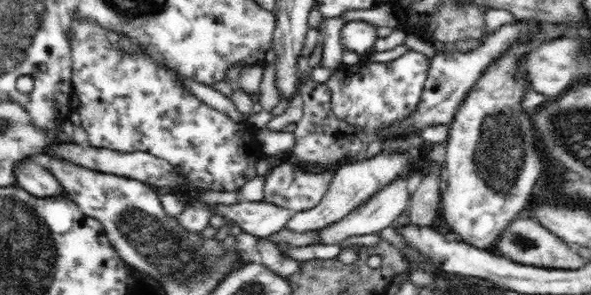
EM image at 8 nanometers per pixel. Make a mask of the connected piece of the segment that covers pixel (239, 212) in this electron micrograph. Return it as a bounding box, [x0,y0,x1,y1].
[204,199,293,239]

